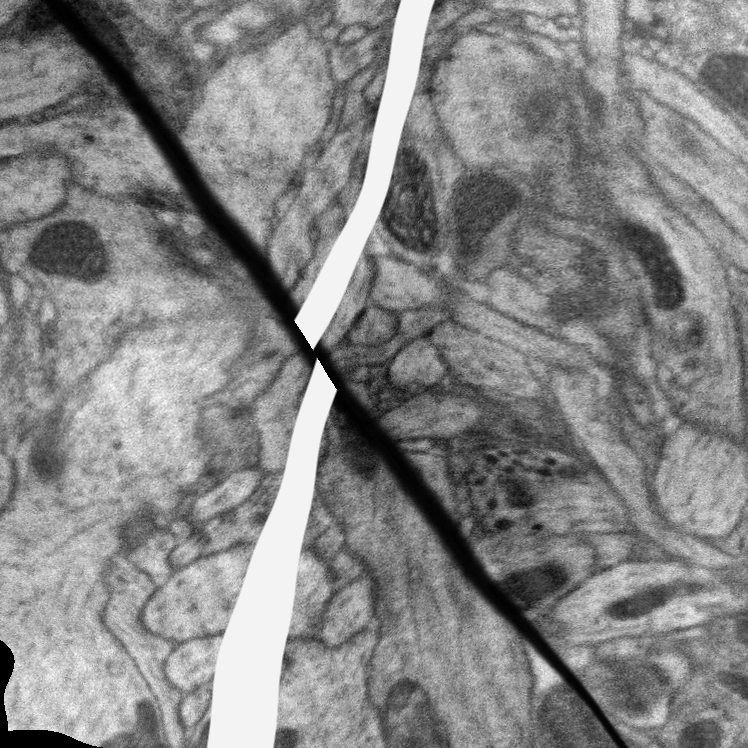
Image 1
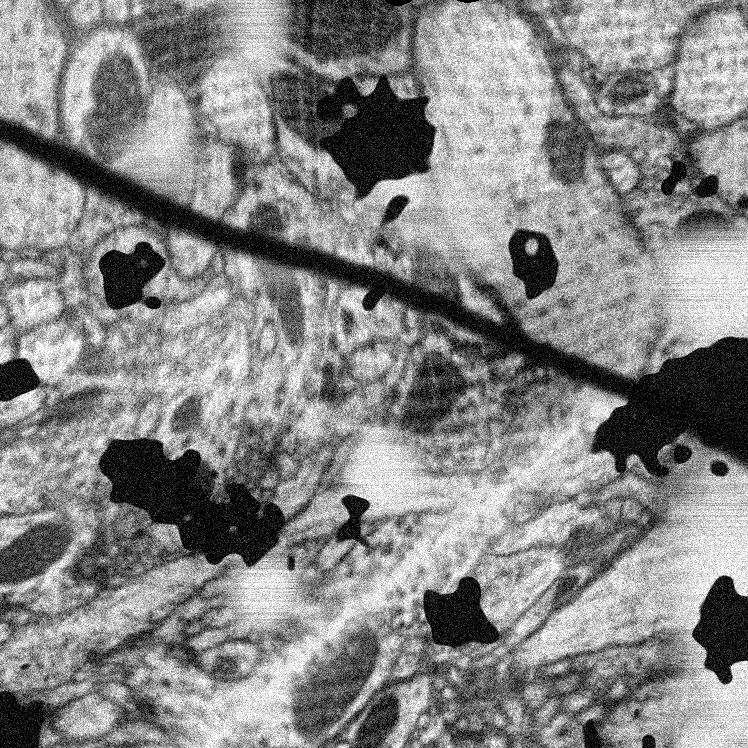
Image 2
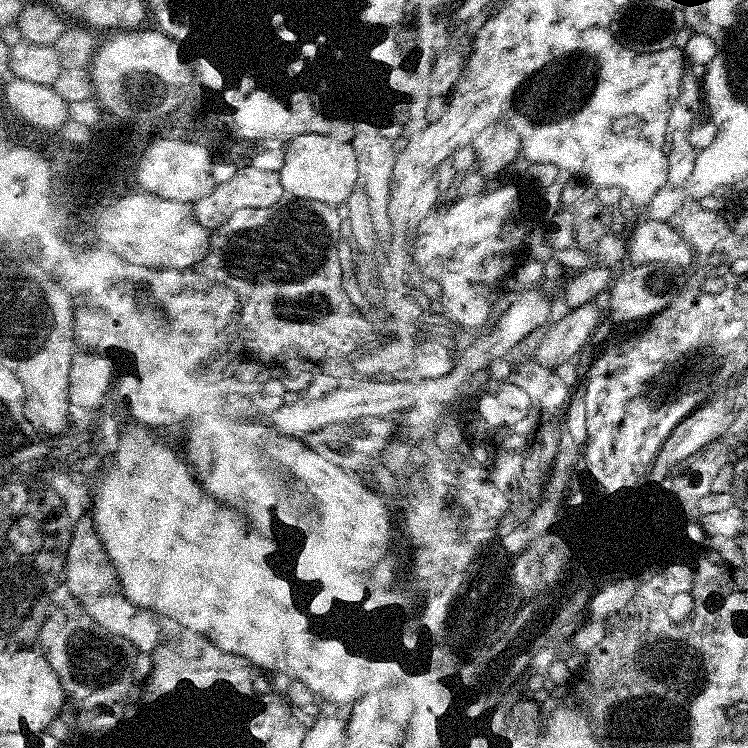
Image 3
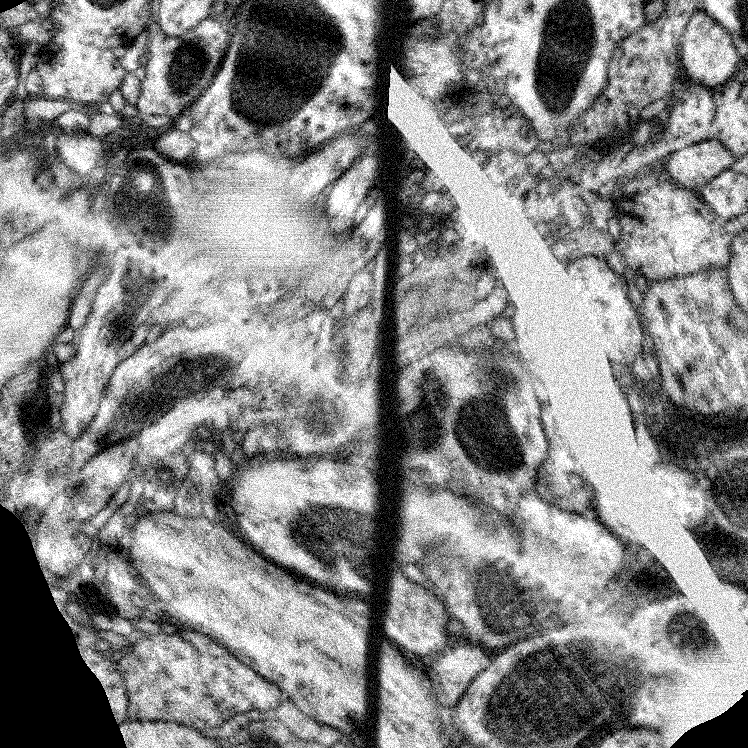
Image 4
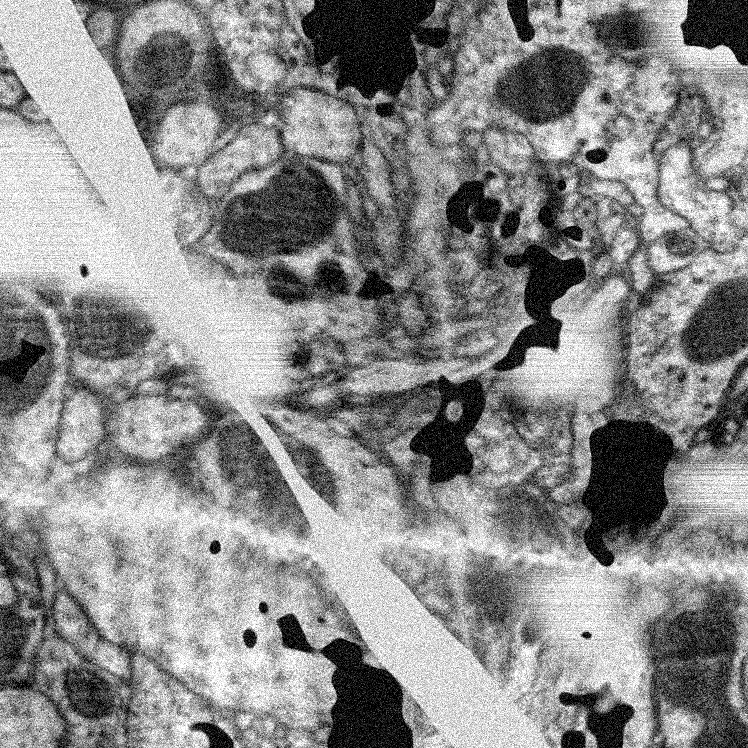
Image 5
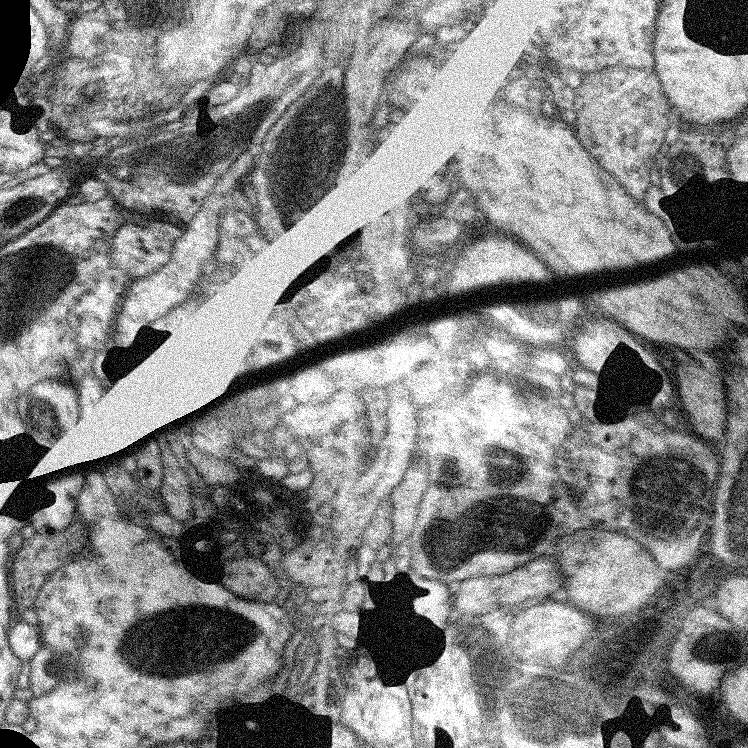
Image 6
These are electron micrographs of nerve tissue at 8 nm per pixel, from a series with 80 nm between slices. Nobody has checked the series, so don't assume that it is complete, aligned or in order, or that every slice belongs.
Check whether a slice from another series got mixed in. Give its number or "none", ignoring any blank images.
1

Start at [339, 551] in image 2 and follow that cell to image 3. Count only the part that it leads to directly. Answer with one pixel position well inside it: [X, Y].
[565, 339]

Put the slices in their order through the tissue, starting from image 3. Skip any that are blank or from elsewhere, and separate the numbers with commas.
3, 5, 6, 4, 2

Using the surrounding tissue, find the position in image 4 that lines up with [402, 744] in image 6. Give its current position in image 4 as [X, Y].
[723, 251]

